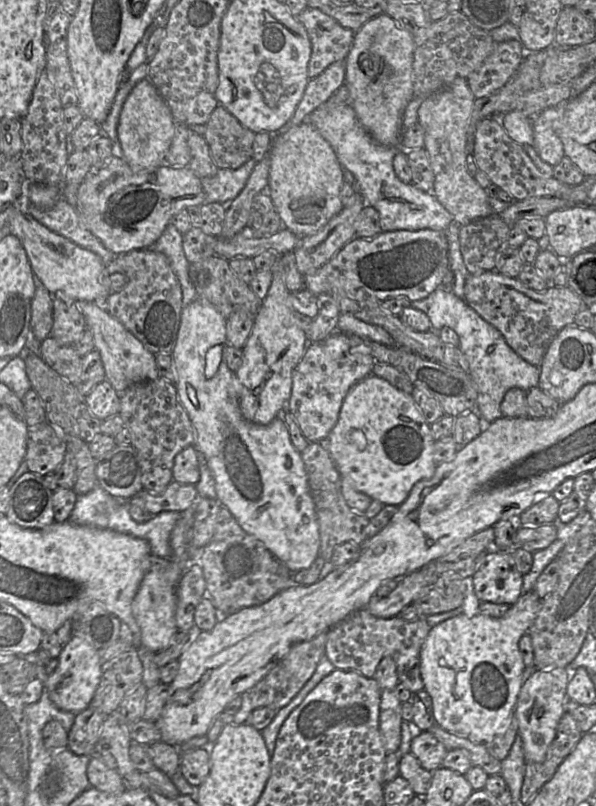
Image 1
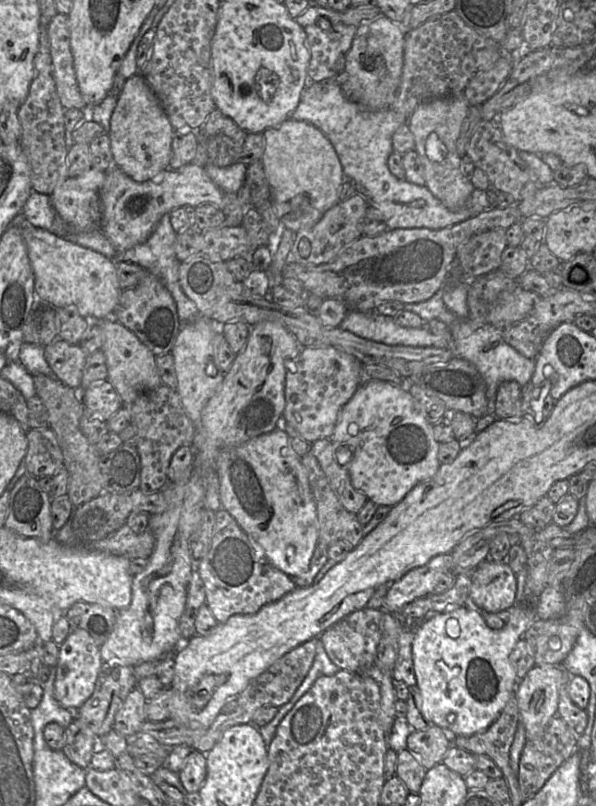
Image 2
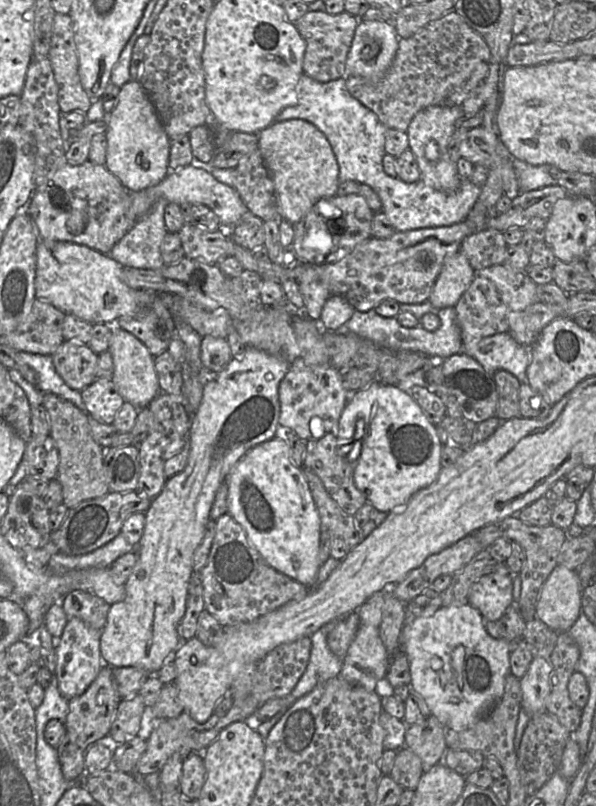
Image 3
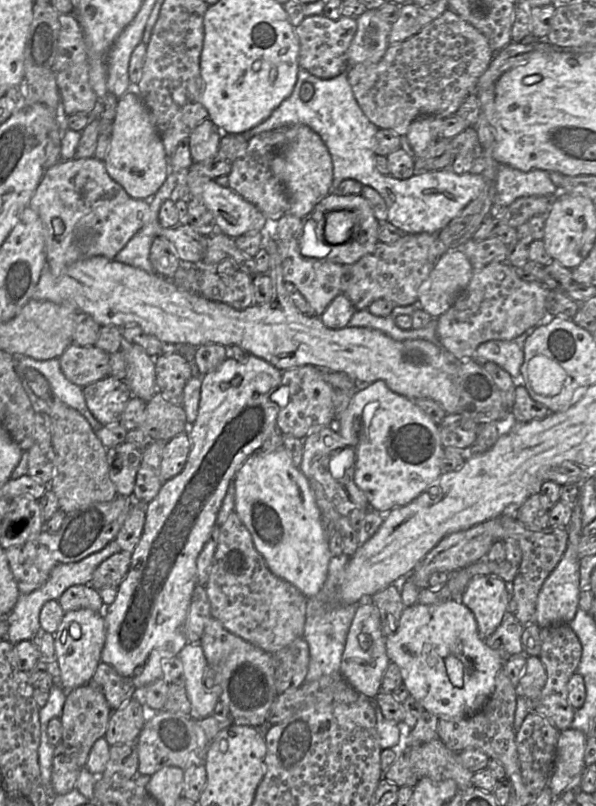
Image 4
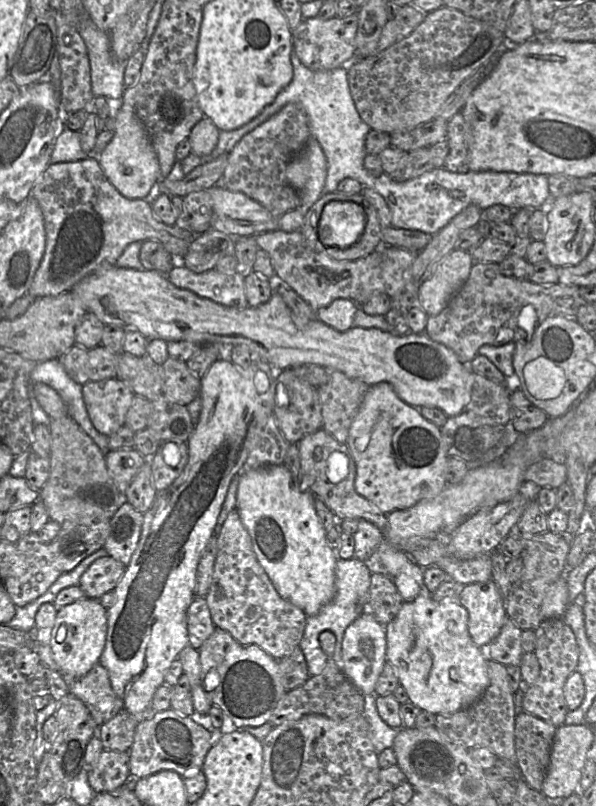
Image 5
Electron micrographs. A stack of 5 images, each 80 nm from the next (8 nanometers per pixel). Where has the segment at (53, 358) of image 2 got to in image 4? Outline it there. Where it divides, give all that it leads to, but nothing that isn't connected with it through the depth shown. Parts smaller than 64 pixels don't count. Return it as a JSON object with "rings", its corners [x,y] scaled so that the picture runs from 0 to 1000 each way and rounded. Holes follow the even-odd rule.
{"rings":[[[121,426],[99,448],[111,469],[138,481],[185,467],[185,439],[159,428],[133,429]]]}

